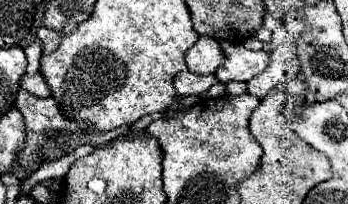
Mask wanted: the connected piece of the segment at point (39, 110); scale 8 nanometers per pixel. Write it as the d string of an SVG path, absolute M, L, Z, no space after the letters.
M26 90L18 92L16 108L22 112L26 124L34 132L48 132L48 130L60 130L60 132L84 132L90 130L90 124L70 120L62 114L60 106L54 98L36 98Z

